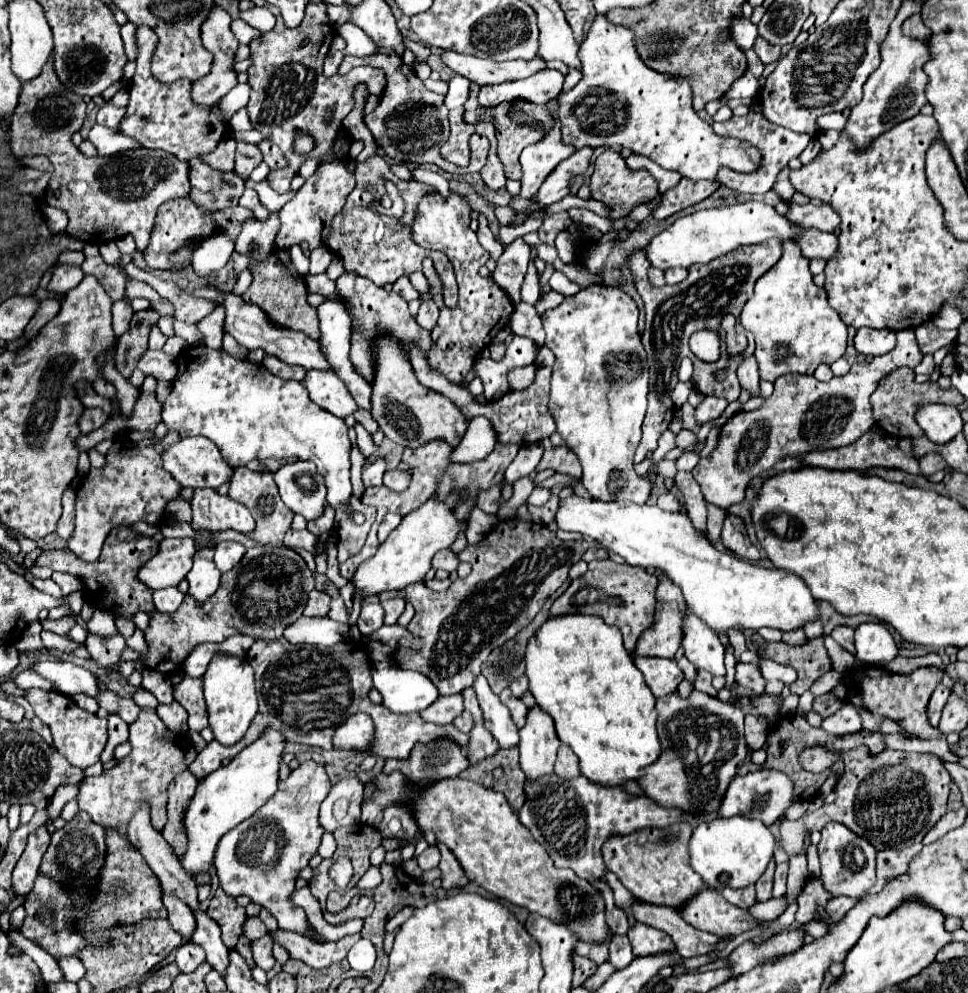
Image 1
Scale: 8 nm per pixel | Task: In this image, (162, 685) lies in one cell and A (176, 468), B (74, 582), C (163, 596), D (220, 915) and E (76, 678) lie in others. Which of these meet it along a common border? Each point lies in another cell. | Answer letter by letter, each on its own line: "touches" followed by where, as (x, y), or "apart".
A: apart
B: apart
C: apart
D: apart
E: apart

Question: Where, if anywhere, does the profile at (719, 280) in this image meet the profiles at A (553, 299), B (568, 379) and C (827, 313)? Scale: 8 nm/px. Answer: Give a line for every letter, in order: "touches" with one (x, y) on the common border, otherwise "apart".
A: apart
B: touches (646, 398)
C: touches (765, 273)

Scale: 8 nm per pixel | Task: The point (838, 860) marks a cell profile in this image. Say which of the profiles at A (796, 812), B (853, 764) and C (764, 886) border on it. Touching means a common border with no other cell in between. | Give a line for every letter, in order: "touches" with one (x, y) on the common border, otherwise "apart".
A: apart
B: touches (852, 830)
C: apart

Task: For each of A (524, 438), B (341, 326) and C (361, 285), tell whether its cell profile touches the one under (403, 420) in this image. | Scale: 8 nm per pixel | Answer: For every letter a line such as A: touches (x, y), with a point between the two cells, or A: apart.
A: touches (435, 390)
B: touches (370, 397)
C: touches (372, 350)

